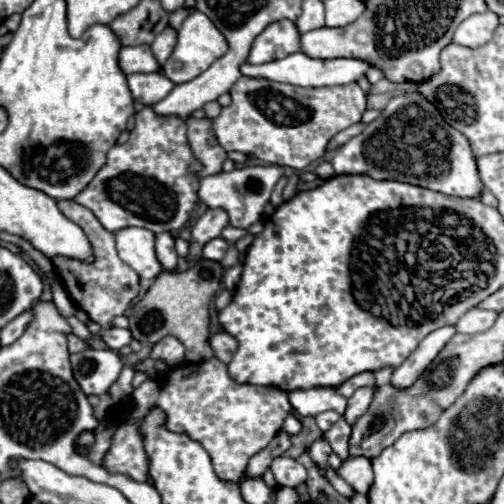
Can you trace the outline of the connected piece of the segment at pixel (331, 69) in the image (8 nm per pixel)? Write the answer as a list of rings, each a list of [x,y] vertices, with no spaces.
[[[298,51],[298,53],[292,53],[292,55],[284,57],[284,59],[270,61],[270,63],[264,63],[264,65],[244,63],[242,75],[266,77],[266,79],[272,79],[272,81],[300,85],[300,87],[332,87],[332,85],[356,83],[360,77],[366,75],[368,69],[370,69],[370,63],[366,63],[362,59],[354,59],[354,57],[348,57],[348,59],[346,57],[338,57],[338,59],[312,59],[306,53]]]

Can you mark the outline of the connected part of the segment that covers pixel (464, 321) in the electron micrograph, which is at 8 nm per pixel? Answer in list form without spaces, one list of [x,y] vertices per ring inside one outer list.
[[[470,309],[468,313],[464,313],[460,317],[460,321],[456,323],[456,329],[460,333],[468,333],[468,335],[476,335],[482,333],[486,329],[490,329],[496,321],[498,313],[496,311],[484,311],[484,309]]]

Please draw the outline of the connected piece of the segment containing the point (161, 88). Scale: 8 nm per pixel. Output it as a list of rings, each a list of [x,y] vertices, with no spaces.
[[[154,71],[154,73],[128,75],[128,87],[136,103],[154,105],[172,91],[174,83],[168,77],[164,77],[160,71]]]

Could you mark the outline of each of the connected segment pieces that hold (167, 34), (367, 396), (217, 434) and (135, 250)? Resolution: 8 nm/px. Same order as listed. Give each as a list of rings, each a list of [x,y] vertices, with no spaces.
[[[166,27],[166,29],[154,39],[152,51],[154,51],[154,55],[156,55],[156,59],[158,59],[160,65],[164,65],[164,59],[168,59],[168,55],[172,53],[172,49],[174,49],[174,45],[176,45],[176,37],[178,37],[176,29]]]
[[[362,387],[362,389],[356,389],[354,395],[348,399],[348,407],[344,411],[344,419],[346,423],[354,423],[360,415],[364,415],[364,411],[368,411],[368,405],[372,401],[372,395],[374,395],[374,389],[372,387]]]
[[[216,357],[200,363],[182,363],[174,367],[164,381],[146,379],[134,389],[128,405],[116,407],[116,429],[110,449],[102,459],[102,467],[108,473],[122,473],[134,481],[148,479],[148,455],[144,451],[140,425],[154,407],[164,411],[166,429],[184,433],[192,441],[198,441],[208,451],[216,475],[230,483],[240,483],[248,459],[274,439],[282,429],[282,421],[292,413],[286,391],[278,387],[240,385],[228,375],[226,365]]]
[[[126,227],[114,233],[120,259],[140,277],[154,279],[162,273],[162,265],[154,253],[154,233],[142,227]]]

